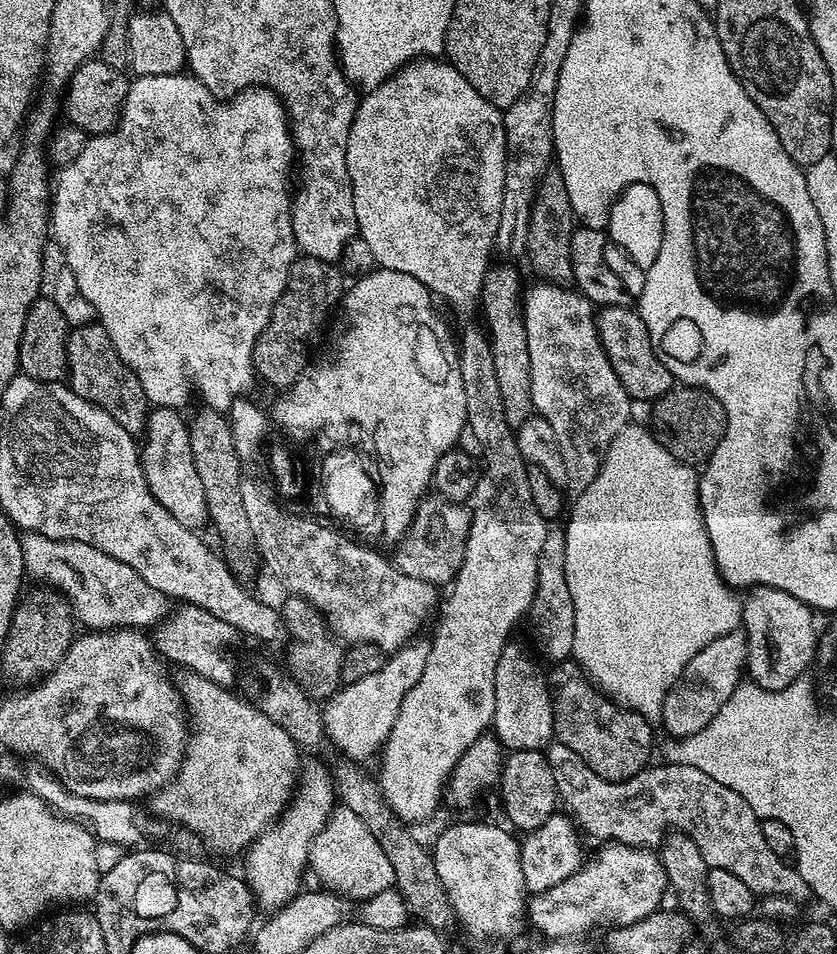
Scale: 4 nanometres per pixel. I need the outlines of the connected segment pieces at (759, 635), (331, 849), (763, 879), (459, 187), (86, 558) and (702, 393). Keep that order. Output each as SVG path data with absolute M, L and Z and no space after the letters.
M773 588L767 592L754 592L745 601L741 621L745 635L751 641L760 642L766 651L761 652L756 646L749 649L746 670L757 687L770 692L779 692L797 683L800 677L817 657L821 631L818 630L819 617L815 609L798 601L793 595Z
M347 810L333 813L327 827L316 835L310 857L311 867L316 867L320 880L325 889L353 902L363 902L378 894L389 891L395 885L396 871L386 858L386 850L380 844L377 833L372 832L358 814Z
M561 744L556 748L549 749L546 755L555 770L557 788L563 805L568 806L571 815L576 814L575 819L586 834L592 834L600 842L653 850L672 835L683 834L702 850L709 869L730 870L730 874L746 882L757 897L781 896L795 902L809 899L808 887L799 872L795 867L788 865L787 868L785 857L770 850L755 808L731 786L683 762L653 765L626 781L606 780L587 766L574 750Z
M421 58L397 74L390 76L383 84L371 89L368 98L359 103L356 117L352 120L349 132L347 162L348 178L352 190L352 201L355 202L358 236L368 247L368 252L377 261L379 267L398 270L402 274L410 274L410 278L418 278L428 287L433 297L445 300L456 308L477 307L484 282L490 276L488 259L494 256L498 226L504 215L504 183L508 173L508 139L504 129L504 112L482 95L468 79L444 58Z
M37 532L21 535L25 573L36 582L64 593L80 625L98 630L146 630L163 623L170 614L169 597L155 590L132 566L111 558L105 551L77 540L48 539Z
M679 387L655 401L654 408L656 408L656 424L664 431L663 439L679 460L691 464L703 463L724 440L725 431L728 429L725 407L702 388Z

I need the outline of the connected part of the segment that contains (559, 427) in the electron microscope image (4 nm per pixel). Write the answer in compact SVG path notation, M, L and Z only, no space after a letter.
M537 283L527 289L522 302L532 370L532 406L559 433L566 449L568 479L583 490L600 470L602 450L633 419L634 404L600 341L593 304L575 287Z

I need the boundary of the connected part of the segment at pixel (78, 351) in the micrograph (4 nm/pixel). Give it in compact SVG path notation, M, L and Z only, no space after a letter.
M93 322L81 328L73 327L67 340L68 372L66 383L74 394L98 406L106 414L117 418L124 416L147 417L150 405L146 398L146 390L142 390L142 382L134 374L134 370L120 357L110 334L103 324Z

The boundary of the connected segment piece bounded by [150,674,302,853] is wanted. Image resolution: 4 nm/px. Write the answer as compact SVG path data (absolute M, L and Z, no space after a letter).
M188 674L186 676L184 681L179 681L178 687L181 695L185 698L186 708L189 712L191 723L194 725L194 735L191 737L190 744L194 752L196 748L197 758L204 760L204 768L191 768L191 766L181 768L179 775L176 776L176 779L172 783L160 789L159 792L151 797L150 803L152 803L153 808L151 808L151 811L161 821L163 821L162 819L173 820L174 823L181 824L186 831L193 832L200 840L205 840L216 852L242 851L241 853L243 853L245 850L251 849L252 845L256 843L257 836L261 836L263 832L267 832L283 816L285 809L293 799L294 793L298 788L296 779L300 776L300 756L302 756L302 752L301 749L297 748L294 738L290 734L286 734L286 730L282 730L282 726L278 726L278 722L266 718L264 711L255 703L247 704L242 697L235 696L232 690L229 690L225 685L215 684L213 680L205 676L197 674Z

